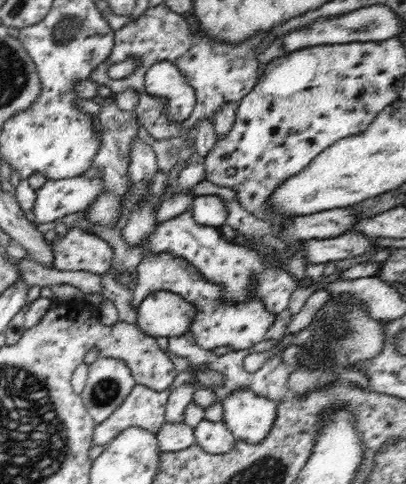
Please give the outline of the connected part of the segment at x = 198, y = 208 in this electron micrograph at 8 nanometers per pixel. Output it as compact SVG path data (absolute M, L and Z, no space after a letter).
M200 195L192 198L193 204L189 206L193 223L205 227L219 227L225 224L227 220L227 209L223 207L222 200L217 195Z

